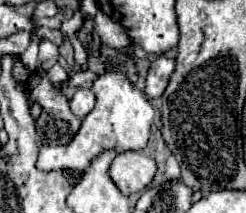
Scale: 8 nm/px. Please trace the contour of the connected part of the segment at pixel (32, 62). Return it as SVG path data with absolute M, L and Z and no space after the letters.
M32 34L32 44L20 56L20 60L24 62L24 66L28 66L28 70L36 70L36 62L38 62L38 34Z

